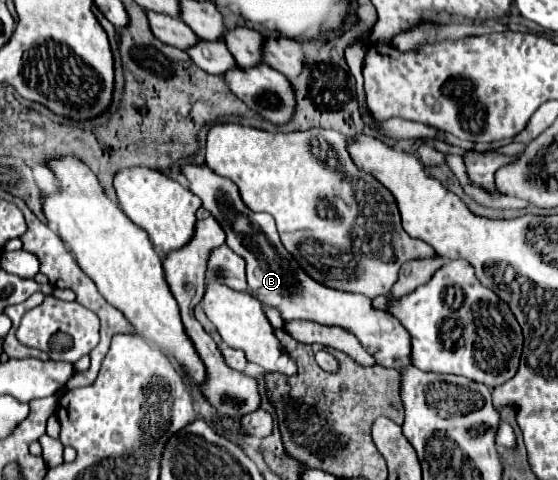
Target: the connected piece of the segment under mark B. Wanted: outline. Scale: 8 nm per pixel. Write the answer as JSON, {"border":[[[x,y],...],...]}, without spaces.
{"border":[[[183,163],[181,167],[181,173],[185,175],[185,179],[189,181],[189,191],[195,193],[201,201],[203,201],[203,207],[219,221],[219,225],[223,227],[227,239],[225,243],[245,259],[247,263],[247,283],[249,283],[249,291],[251,295],[255,295],[263,305],[269,305],[269,307],[277,307],[283,315],[285,321],[291,321],[291,319],[309,319],[309,321],[315,321],[315,323],[321,323],[321,325],[339,325],[339,327],[345,327],[349,329],[353,335],[359,337],[361,345],[377,359],[379,365],[383,367],[393,367],[393,369],[399,369],[399,367],[405,367],[409,365],[409,351],[411,351],[411,337],[407,335],[405,327],[393,317],[393,315],[387,315],[385,311],[377,311],[371,307],[371,299],[369,297],[363,297],[359,293],[343,293],[343,291],[337,291],[337,289],[329,289],[317,281],[313,281],[299,265],[297,261],[287,253],[287,249],[283,247],[283,243],[279,241],[279,233],[275,229],[275,221],[271,215],[267,213],[255,213],[251,211],[243,201],[241,201],[241,195],[239,195],[239,189],[237,185],[231,181],[231,179],[225,179],[221,175],[217,175],[213,169],[209,169],[207,163],[203,165],[197,165],[197,163]]]}

